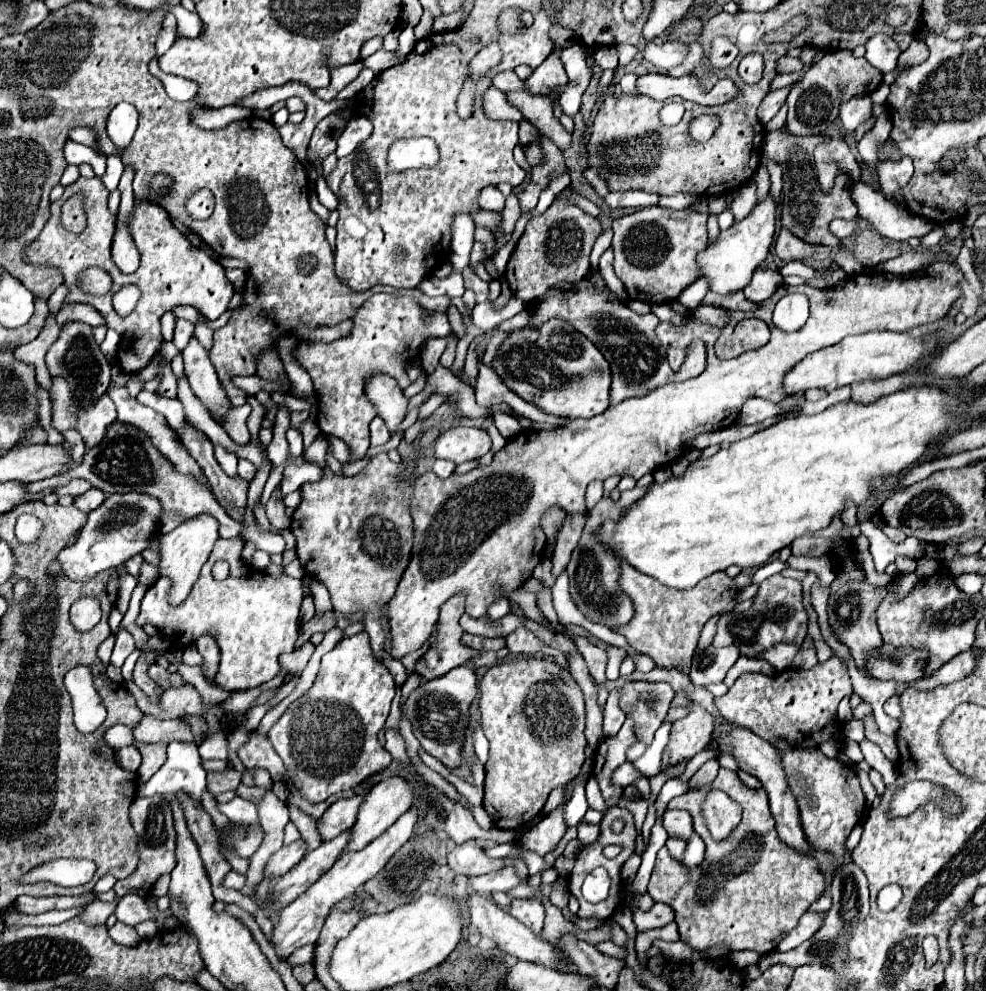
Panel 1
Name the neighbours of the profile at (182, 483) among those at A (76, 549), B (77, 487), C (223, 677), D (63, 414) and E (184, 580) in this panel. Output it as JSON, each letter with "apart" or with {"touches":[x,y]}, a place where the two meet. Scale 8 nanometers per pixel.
{"A":{"touches":[130,491]},"B":{"touches":[78,478]},"C":{"touches":[228,538]},"D":{"touches":[99,443]},"E":{"touches":[210,515]}}

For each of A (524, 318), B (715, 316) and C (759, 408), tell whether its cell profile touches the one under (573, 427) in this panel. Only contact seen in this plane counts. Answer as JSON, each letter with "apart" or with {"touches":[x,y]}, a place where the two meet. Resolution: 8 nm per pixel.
{"A":"apart","B":{"touches":[704,321]},"C":{"touches":[762,399]}}

